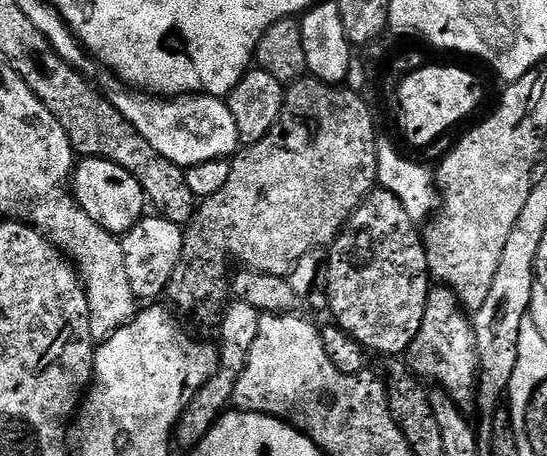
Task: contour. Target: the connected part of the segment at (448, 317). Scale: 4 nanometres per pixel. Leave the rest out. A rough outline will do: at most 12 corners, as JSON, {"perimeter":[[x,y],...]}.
{"perimeter":[[432,287],[405,363],[456,404],[479,386],[472,317]]}

